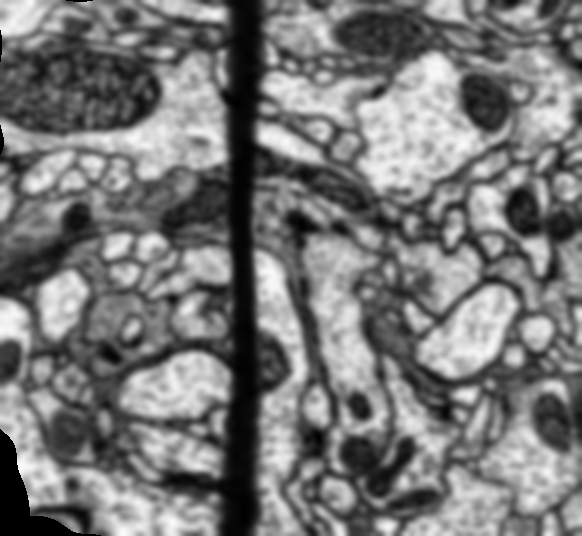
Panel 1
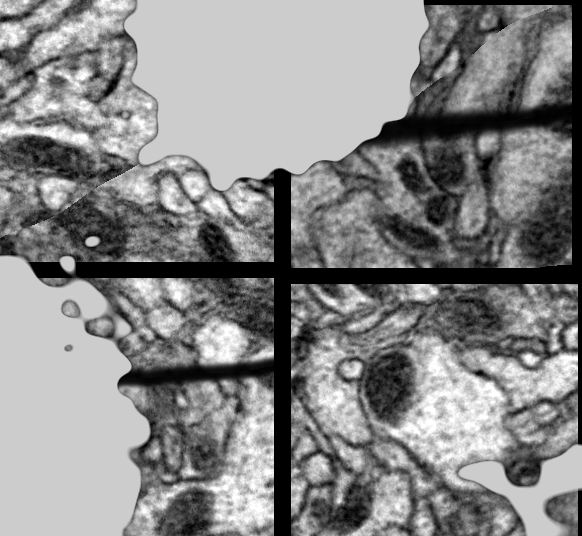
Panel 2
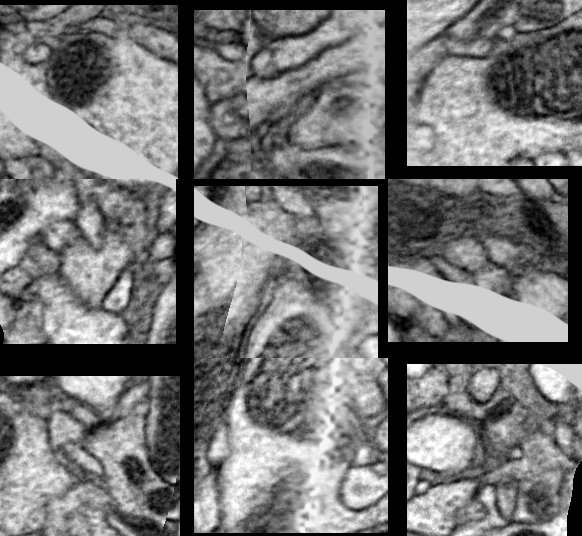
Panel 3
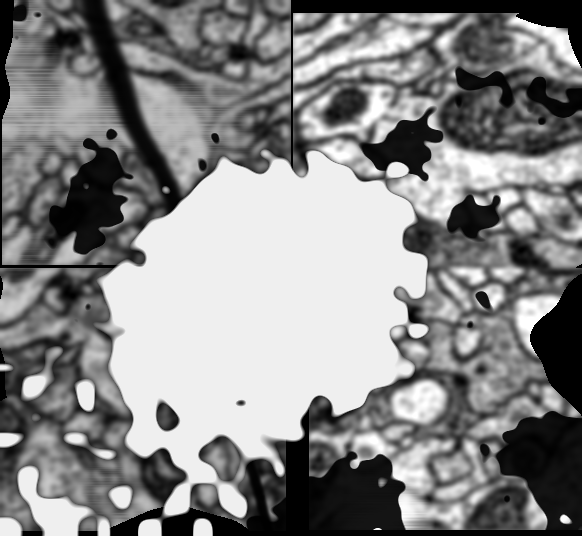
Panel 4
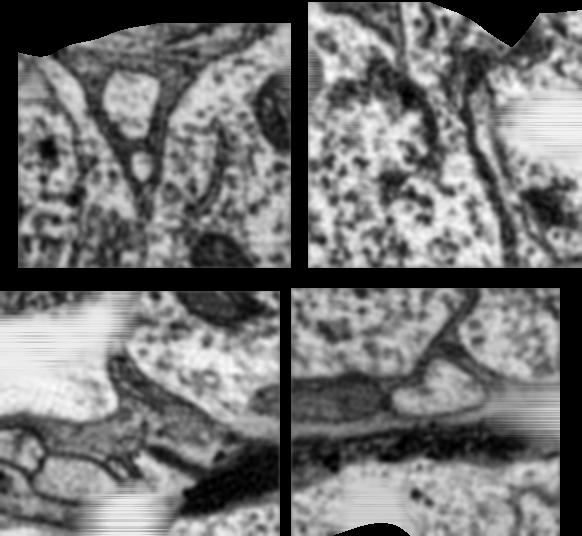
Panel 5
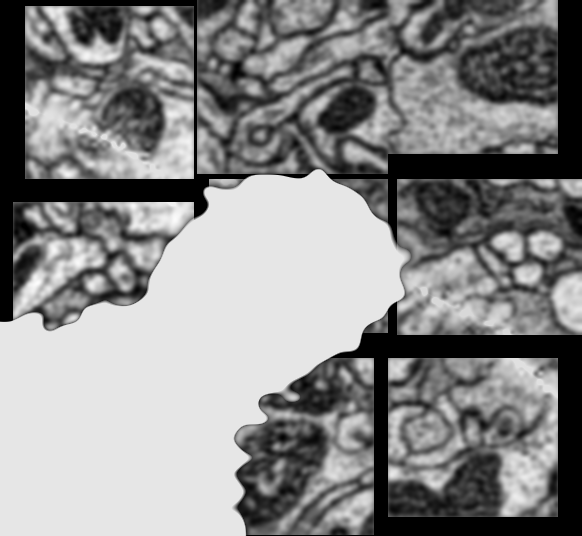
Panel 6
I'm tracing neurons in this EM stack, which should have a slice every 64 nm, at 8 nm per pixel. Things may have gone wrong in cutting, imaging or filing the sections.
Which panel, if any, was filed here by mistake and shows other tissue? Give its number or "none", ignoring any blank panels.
5

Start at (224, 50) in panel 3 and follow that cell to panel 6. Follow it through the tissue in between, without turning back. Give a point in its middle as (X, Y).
(251, 88)

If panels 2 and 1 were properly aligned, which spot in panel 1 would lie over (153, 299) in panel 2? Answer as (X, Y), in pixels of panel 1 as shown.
(132, 259)

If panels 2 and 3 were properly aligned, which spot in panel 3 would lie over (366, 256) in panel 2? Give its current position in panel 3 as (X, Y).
(89, 535)

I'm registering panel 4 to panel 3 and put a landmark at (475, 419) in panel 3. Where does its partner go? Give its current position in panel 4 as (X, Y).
(457, 376)

